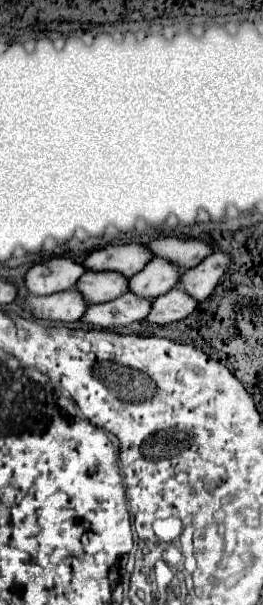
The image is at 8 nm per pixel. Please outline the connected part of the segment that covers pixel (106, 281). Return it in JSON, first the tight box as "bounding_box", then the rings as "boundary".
{"bounding_box":[78,270,128,304],"boundary":[[[88,270],[88,274],[84,274],[78,280],[78,290],[84,294],[88,304],[98,304],[126,294],[128,280],[120,278],[120,274],[108,274],[108,272],[92,274],[92,270]]]}

